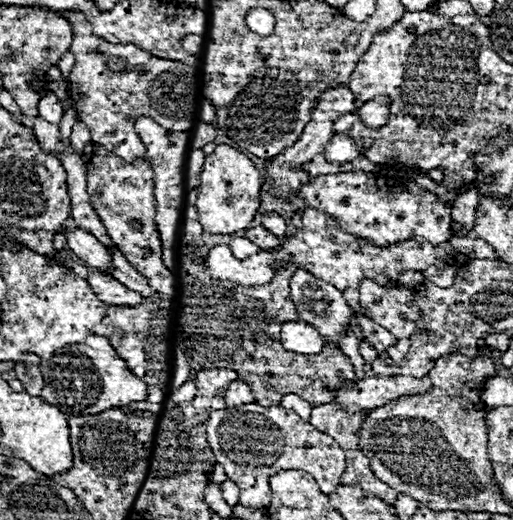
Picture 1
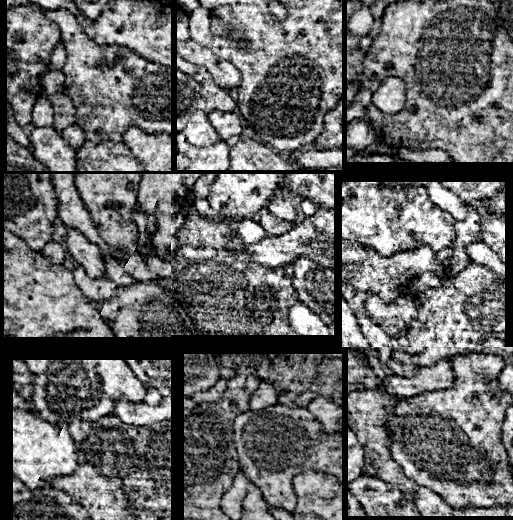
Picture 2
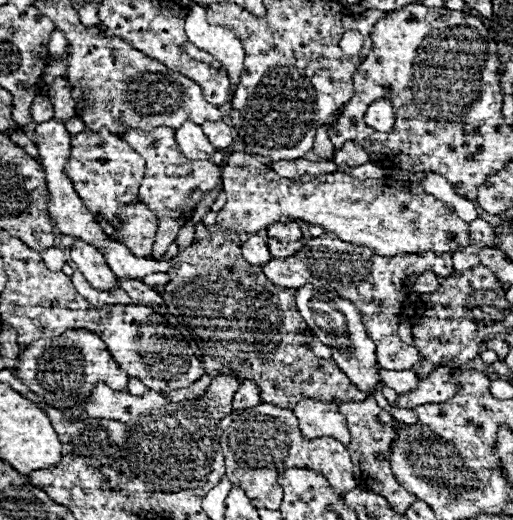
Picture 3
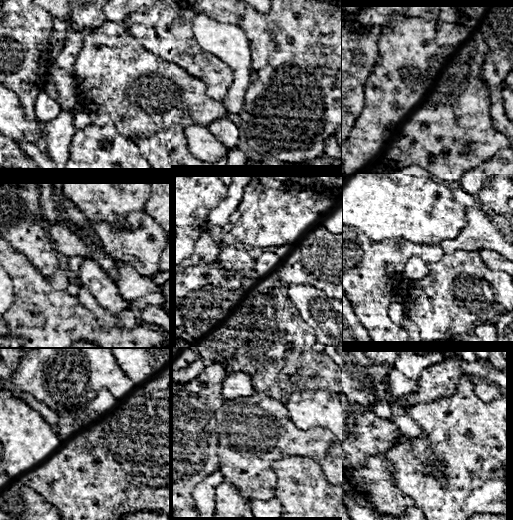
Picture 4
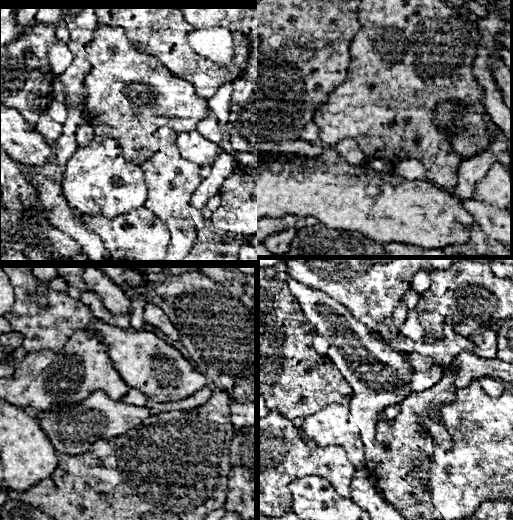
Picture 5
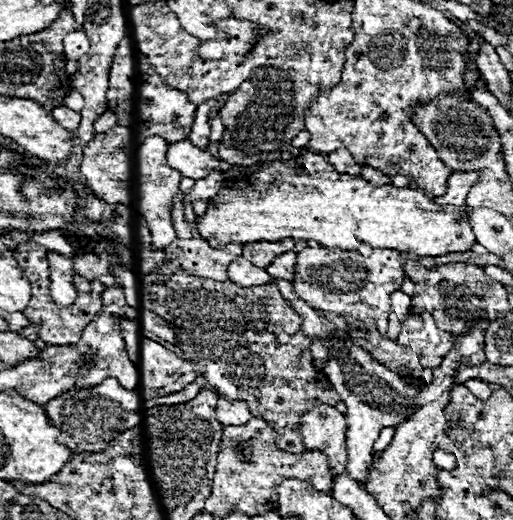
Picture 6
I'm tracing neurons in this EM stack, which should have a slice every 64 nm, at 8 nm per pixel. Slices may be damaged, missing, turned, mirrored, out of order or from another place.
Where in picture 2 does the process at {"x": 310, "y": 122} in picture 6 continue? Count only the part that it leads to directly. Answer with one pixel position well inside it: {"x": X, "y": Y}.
{"x": 465, "y": 93}

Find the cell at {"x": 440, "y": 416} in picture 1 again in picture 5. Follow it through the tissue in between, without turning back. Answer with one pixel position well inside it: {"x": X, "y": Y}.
{"x": 488, "y": 433}

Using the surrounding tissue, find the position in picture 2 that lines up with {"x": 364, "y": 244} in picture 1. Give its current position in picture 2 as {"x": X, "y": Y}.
{"x": 368, "y": 247}

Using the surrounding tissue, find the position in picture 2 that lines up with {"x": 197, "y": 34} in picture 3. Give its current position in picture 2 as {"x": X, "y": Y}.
{"x": 200, "y": 37}

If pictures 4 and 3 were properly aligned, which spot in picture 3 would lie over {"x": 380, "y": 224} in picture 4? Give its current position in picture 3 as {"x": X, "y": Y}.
{"x": 391, "y": 242}

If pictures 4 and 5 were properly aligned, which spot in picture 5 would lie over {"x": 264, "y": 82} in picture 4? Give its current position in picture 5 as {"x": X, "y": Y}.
{"x": 252, "y": 83}

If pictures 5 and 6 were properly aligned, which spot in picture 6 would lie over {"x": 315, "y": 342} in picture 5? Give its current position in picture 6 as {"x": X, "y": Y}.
{"x": 312, "y": 358}

